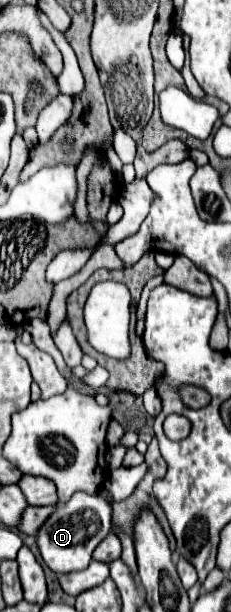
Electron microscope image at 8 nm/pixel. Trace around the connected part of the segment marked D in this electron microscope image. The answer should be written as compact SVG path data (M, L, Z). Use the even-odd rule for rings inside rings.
M74 493L68 503L56 503L50 517L44 521L44 525L36 533L38 551L44 559L44 563L54 573L70 573L86 569L86 565L92 561L94 547L110 533L110 513L112 505L100 495L88 495L88 493Z

